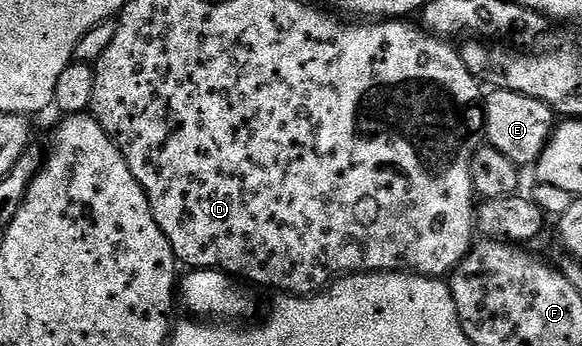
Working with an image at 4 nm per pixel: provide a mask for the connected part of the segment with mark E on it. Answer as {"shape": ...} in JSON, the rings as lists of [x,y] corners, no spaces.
{"shape":[[[493,88],[484,95],[483,113],[485,115],[485,137],[490,147],[513,161],[518,168],[525,168],[525,166],[529,168],[540,161],[541,154],[555,129],[553,109],[543,104],[543,100],[523,96],[514,90]]]}

